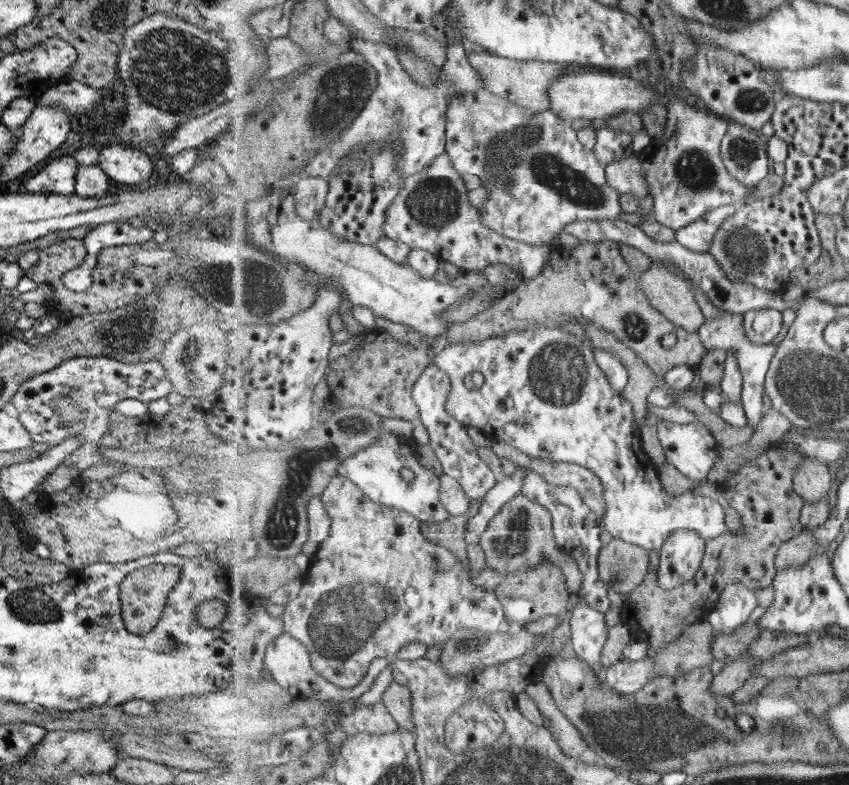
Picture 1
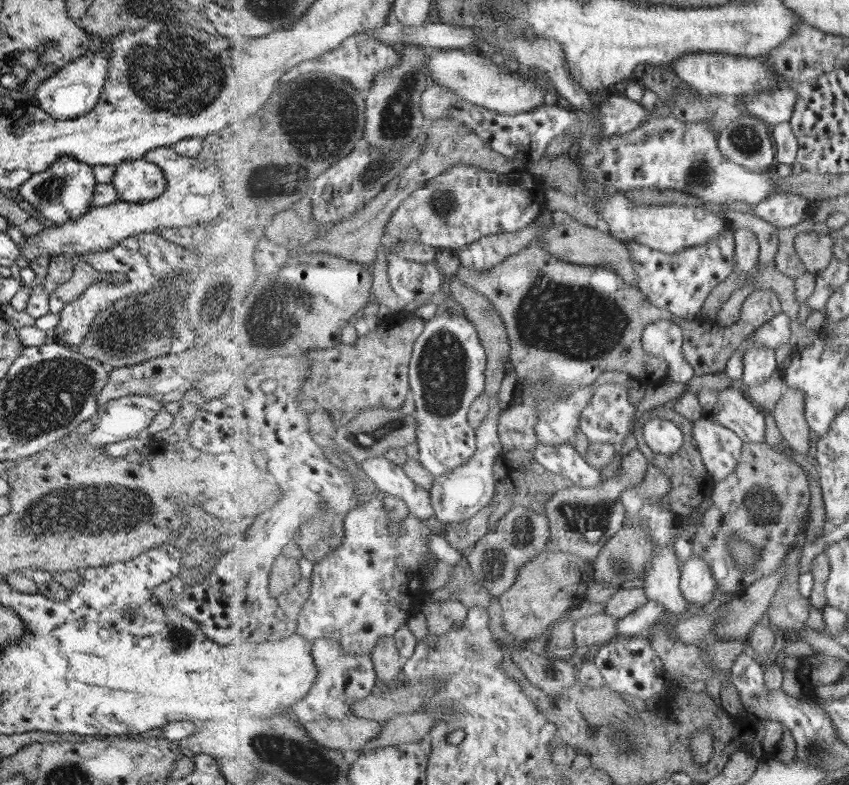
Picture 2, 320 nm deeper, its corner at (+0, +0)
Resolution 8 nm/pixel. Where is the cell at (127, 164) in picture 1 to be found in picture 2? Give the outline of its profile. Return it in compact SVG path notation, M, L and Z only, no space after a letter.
M141 158L118 164L110 183L121 201L143 203L157 198L165 190L166 180L159 167Z

